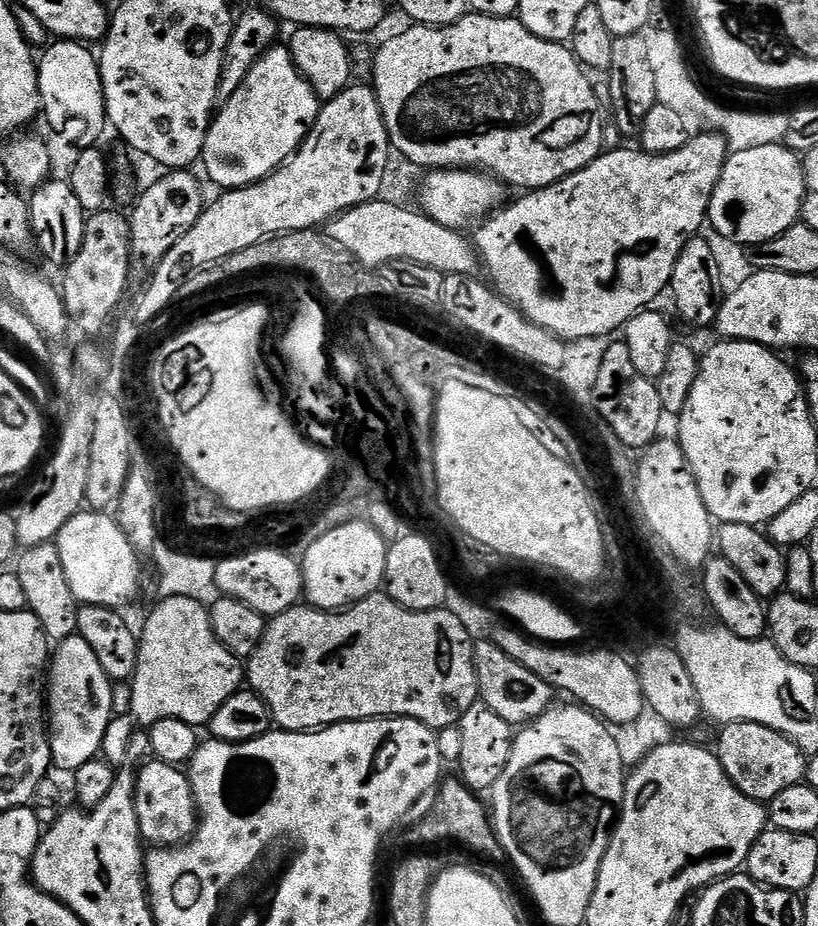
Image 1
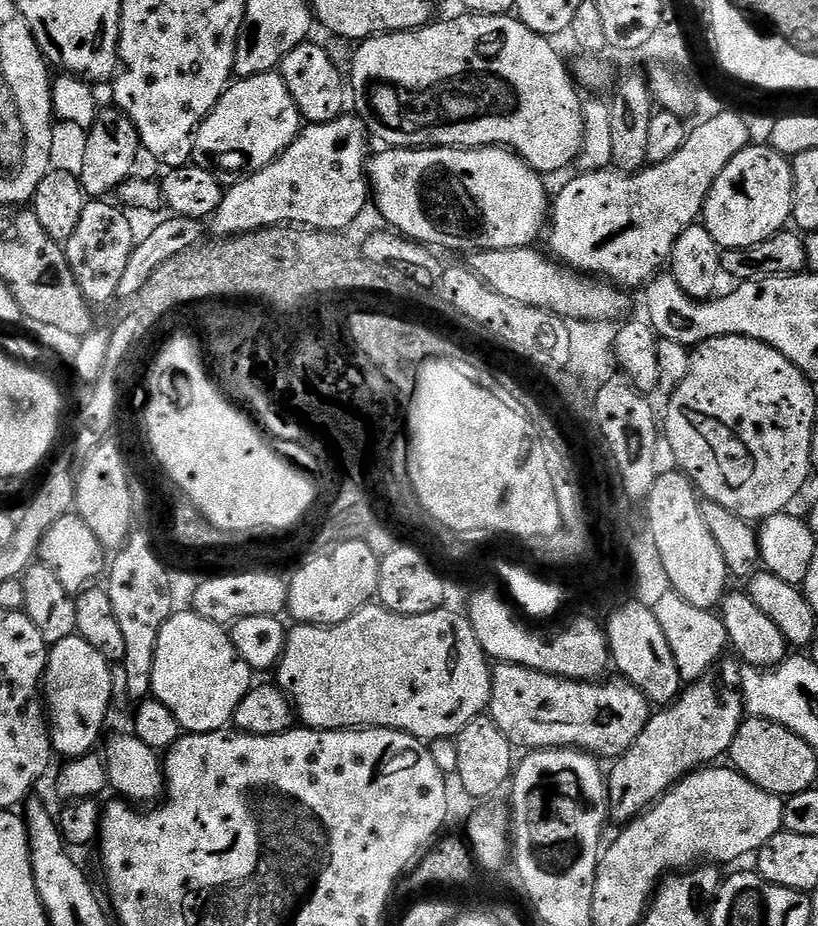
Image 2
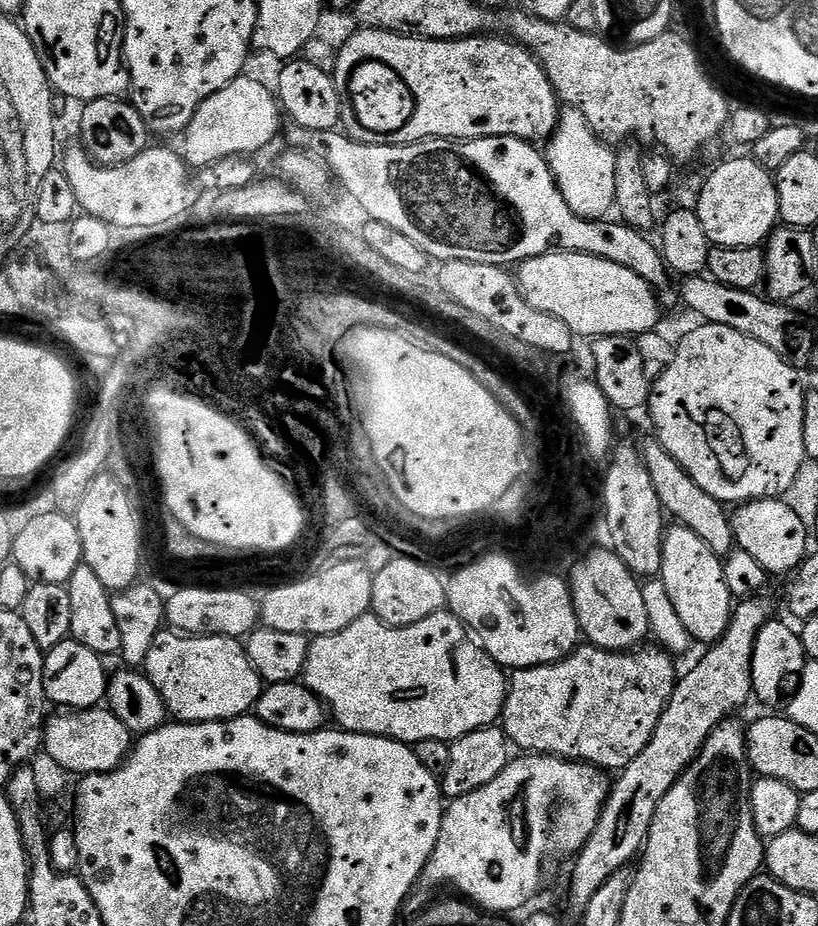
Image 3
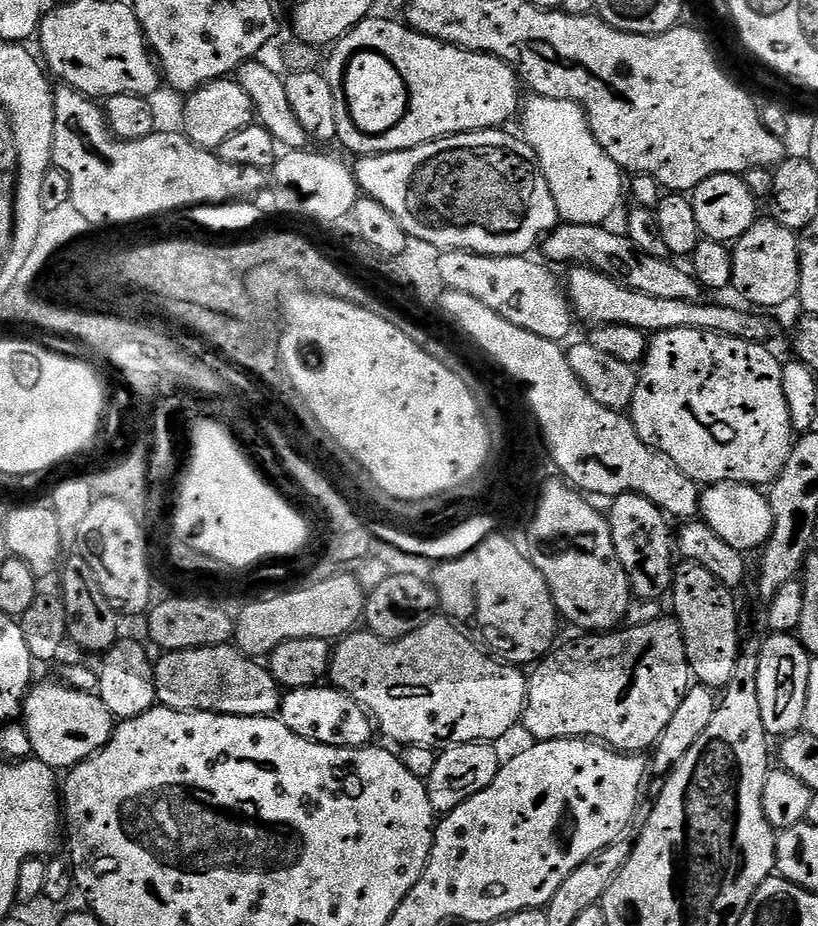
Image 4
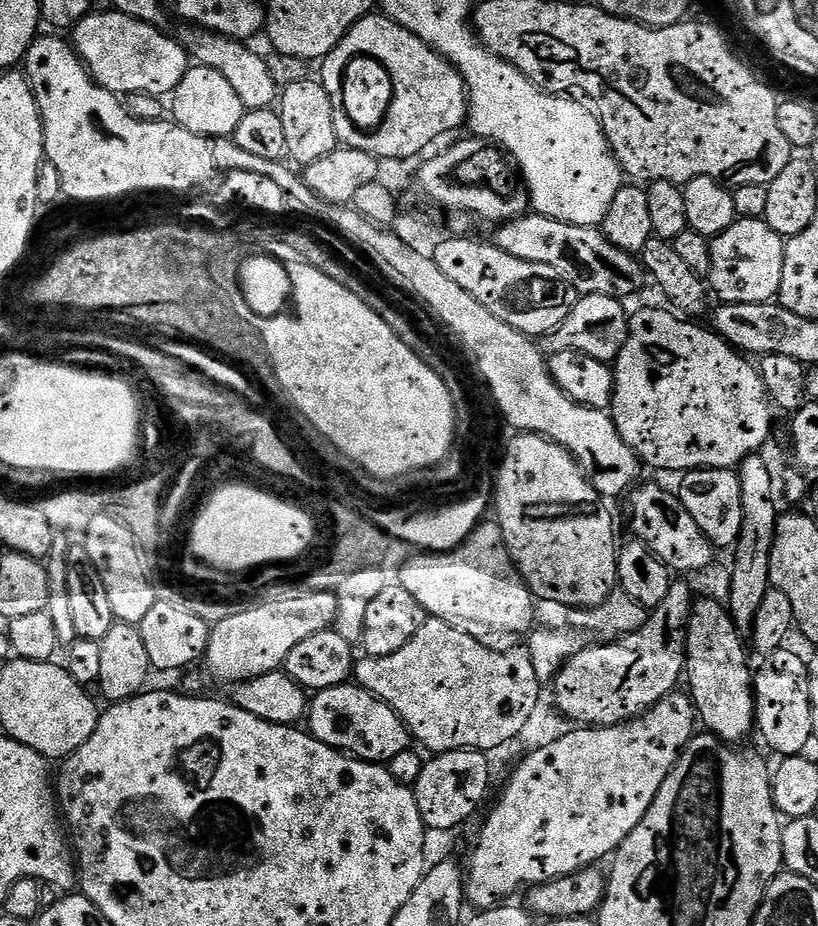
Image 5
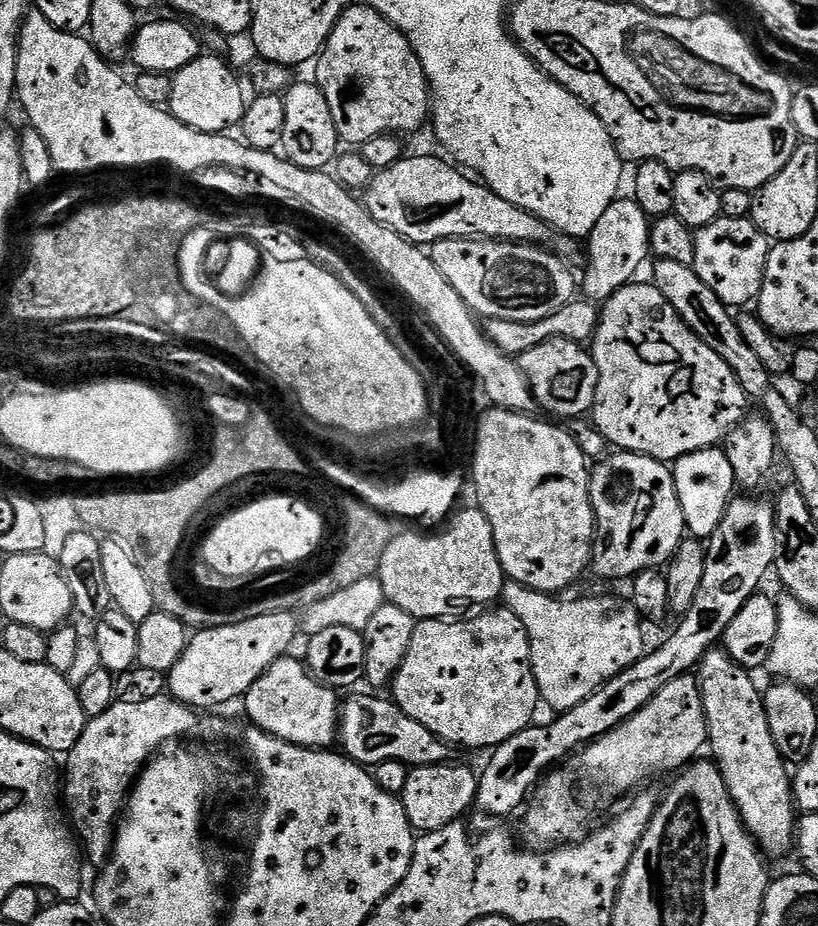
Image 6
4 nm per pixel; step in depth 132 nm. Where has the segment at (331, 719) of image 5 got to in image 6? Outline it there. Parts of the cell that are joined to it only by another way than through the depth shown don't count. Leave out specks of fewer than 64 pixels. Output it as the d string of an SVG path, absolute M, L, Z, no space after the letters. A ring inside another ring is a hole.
M368 694L372 696L352 696L347 701L343 701L340 709L340 727L338 729L338 744L342 749L343 755L349 760L365 766L375 766L382 762L402 762L412 768L418 766L434 766L435 764L446 764L453 759L453 749L444 741L434 735L422 722L414 722L400 707L391 699L385 698L380 694Z

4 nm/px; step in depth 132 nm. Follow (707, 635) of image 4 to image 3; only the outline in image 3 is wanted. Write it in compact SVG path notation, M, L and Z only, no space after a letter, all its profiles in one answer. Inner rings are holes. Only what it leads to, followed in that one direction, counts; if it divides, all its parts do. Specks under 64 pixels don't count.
M672 526L665 531L658 579L666 586L666 594L693 641L701 640L704 646L711 646L723 638L732 621L734 607L730 586L726 586L724 560L716 556L694 530Z

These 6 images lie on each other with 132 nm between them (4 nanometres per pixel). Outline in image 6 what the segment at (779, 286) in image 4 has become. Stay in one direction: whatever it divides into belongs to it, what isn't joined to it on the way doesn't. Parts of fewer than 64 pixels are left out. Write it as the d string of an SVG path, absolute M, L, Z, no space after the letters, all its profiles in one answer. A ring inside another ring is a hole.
M721 215L714 222L695 229L694 262L692 269L718 294L718 298L730 310L751 305L760 296L762 278L766 270L766 260L770 241L752 224L751 219L730 218Z

